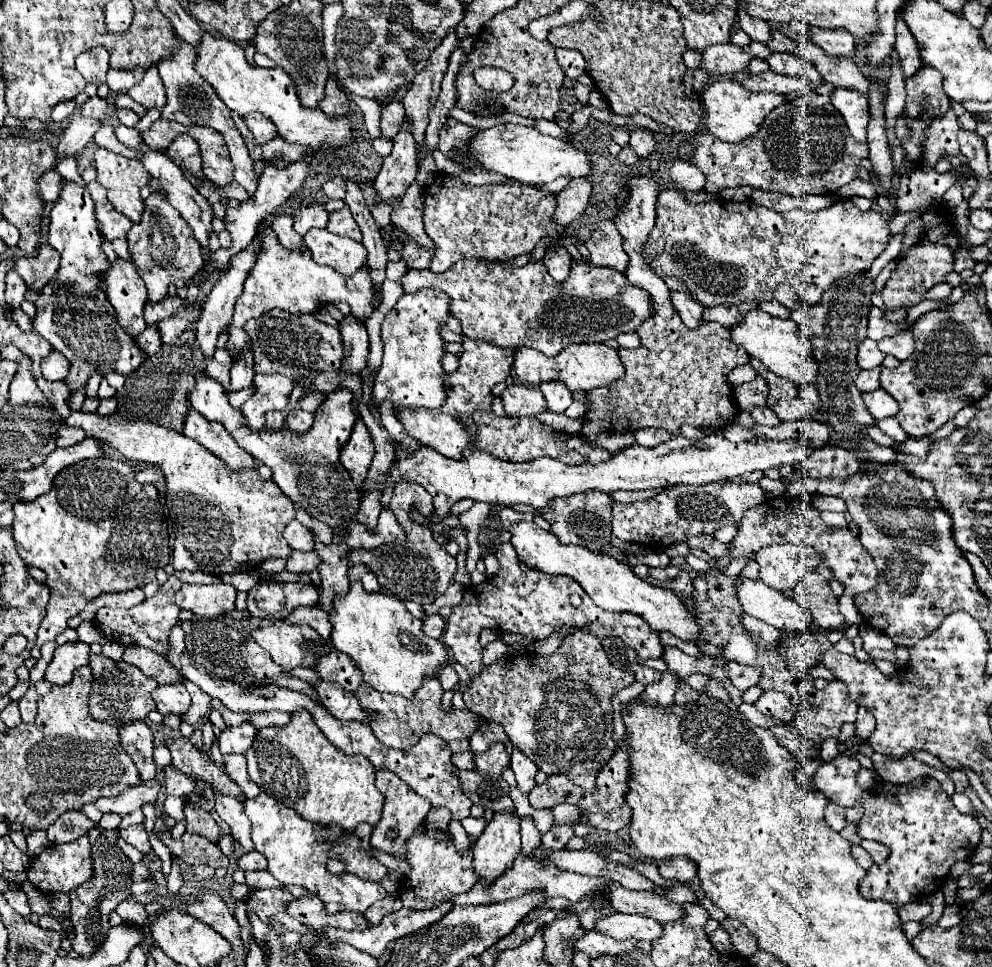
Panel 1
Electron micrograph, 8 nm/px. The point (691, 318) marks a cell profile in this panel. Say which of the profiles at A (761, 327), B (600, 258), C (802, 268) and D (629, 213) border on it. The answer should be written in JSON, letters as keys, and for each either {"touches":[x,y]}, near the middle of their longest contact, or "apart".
{"A":"apart","B":"apart","C":{"touches":[690,295]},"D":{"touches":[680,317]}}

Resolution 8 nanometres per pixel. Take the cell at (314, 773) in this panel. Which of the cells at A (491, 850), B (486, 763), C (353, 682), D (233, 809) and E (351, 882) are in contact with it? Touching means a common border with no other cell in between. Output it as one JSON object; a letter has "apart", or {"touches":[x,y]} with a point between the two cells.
{"A":"apart","B":"apart","C":"apart","D":"apart","E":{"touches":[300,815]}}

